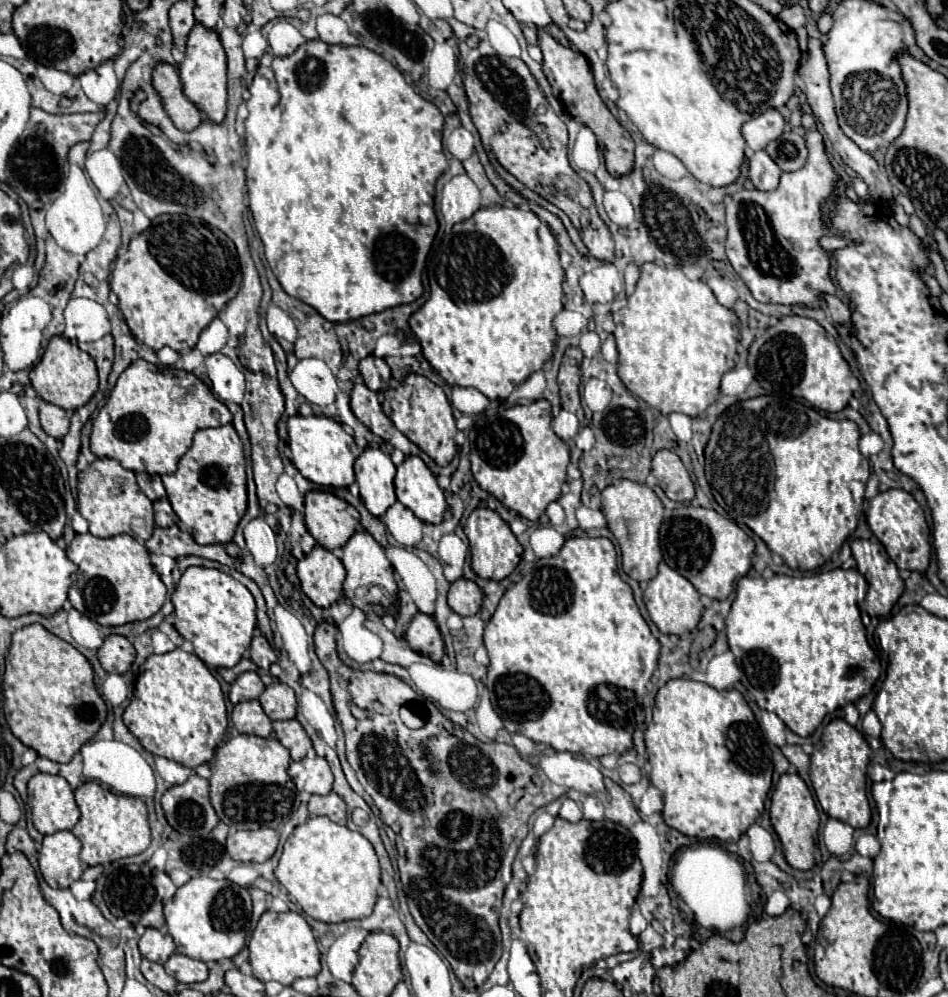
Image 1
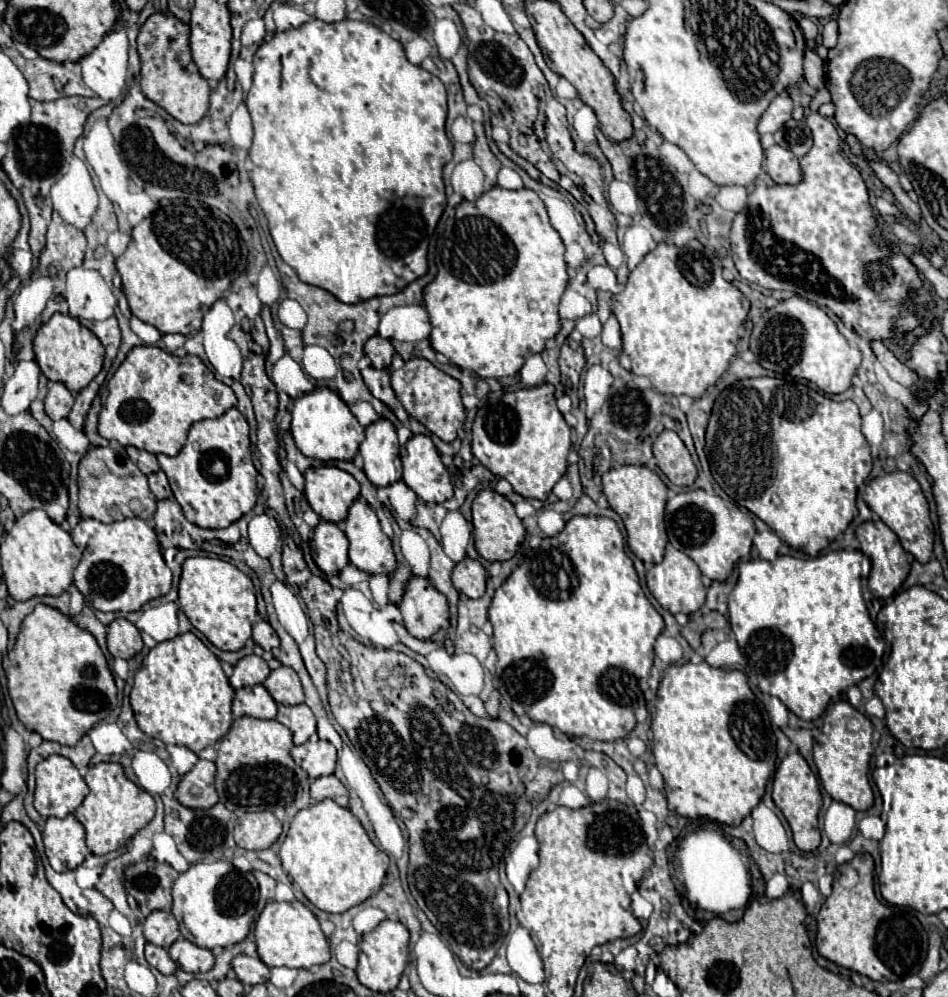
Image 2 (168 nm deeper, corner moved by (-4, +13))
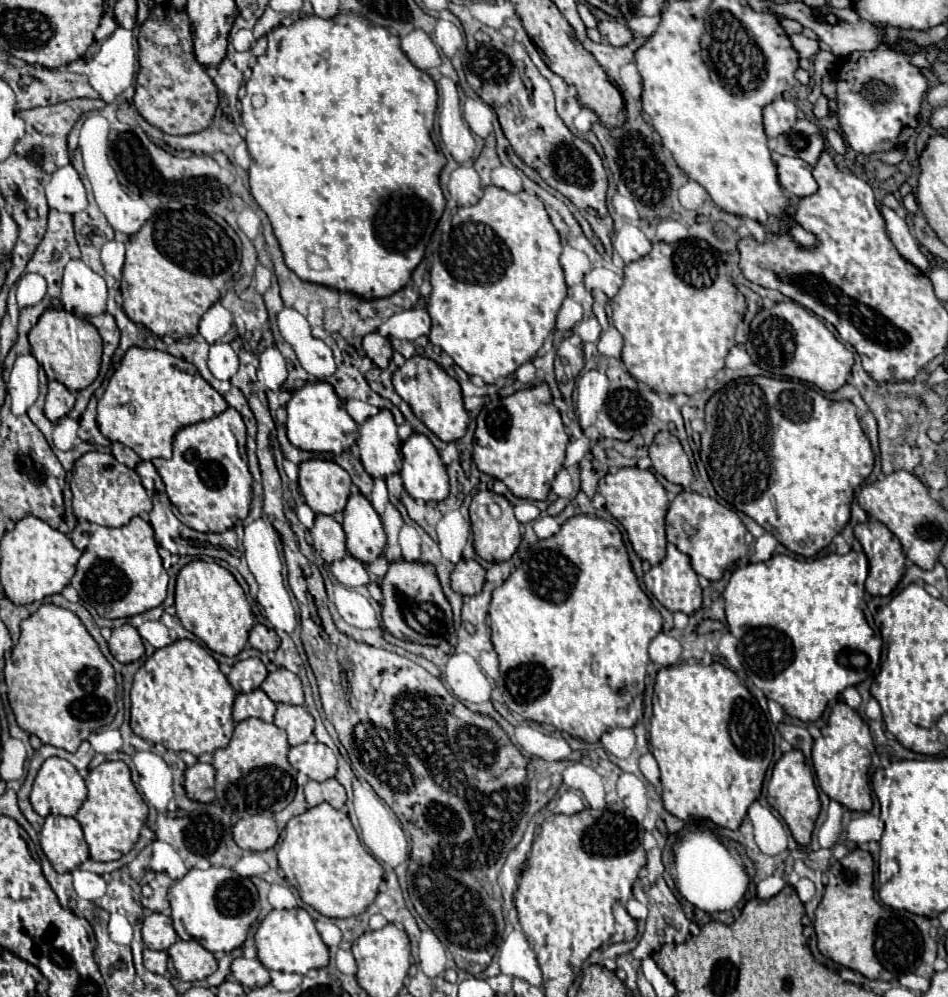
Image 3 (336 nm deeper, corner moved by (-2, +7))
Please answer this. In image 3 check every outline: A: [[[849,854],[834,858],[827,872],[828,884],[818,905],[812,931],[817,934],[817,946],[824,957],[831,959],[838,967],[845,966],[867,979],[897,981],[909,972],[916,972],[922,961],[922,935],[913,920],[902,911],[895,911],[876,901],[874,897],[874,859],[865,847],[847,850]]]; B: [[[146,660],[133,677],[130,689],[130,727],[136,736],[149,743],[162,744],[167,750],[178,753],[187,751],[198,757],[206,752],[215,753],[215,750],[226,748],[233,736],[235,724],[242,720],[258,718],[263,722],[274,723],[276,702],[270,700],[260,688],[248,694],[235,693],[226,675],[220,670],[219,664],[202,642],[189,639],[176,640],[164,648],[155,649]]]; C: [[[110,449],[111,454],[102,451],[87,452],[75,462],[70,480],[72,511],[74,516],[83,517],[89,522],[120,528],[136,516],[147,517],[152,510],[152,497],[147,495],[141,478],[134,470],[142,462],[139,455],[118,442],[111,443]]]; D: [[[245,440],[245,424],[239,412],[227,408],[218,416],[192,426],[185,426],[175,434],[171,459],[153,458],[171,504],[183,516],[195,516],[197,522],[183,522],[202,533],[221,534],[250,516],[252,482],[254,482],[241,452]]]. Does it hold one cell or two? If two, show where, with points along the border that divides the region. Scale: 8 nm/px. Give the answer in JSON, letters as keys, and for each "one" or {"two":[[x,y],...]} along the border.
{"A":"one","B":{"two":[[236,693],[231,708],[231,717],[235,723]]},"C":{"two":[[112,452],[112,455],[120,463],[133,469]]},"D":"one"}

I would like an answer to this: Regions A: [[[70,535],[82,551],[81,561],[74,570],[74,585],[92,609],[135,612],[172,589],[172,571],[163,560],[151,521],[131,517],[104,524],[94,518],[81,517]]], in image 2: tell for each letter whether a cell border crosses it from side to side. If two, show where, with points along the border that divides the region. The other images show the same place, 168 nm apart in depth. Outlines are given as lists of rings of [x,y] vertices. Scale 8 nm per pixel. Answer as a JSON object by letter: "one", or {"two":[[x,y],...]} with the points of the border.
{"A":"one"}

